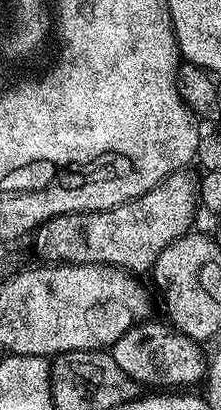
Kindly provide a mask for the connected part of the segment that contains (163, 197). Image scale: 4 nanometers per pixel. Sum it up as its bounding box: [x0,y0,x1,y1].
[35,169,198,270]

